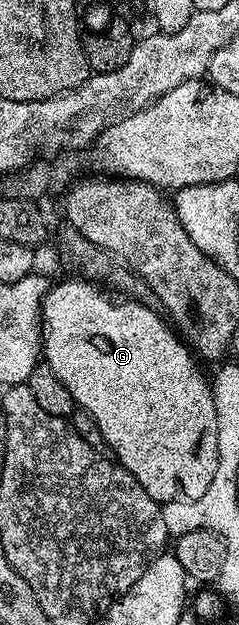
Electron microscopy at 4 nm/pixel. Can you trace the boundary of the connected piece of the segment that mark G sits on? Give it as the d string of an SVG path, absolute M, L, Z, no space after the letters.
M65 279L51 287L42 303L42 323L45 326L45 364L50 367L52 374L56 374L56 378L60 378L60 382L64 382L68 394L72 394L75 405L93 418L96 426L99 427L105 447L110 447L115 452L113 455L116 457L117 463L127 468L132 474L132 478L136 478L136 482L140 482L140 486L144 486L144 490L148 490L148 494L153 500L165 502L167 500L200 498L200 494L204 494L204 490L208 490L208 486L212 486L212 478L216 474L219 458L217 445L219 420L216 418L214 393L208 387L207 377L205 380L201 370L198 369L199 361L192 355L191 349L184 343L181 335L157 311L154 313L150 304L140 304L137 300L115 298L109 291L103 290L99 285L91 284L89 280Z

